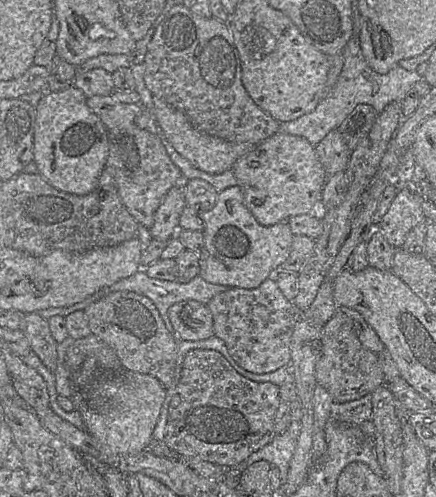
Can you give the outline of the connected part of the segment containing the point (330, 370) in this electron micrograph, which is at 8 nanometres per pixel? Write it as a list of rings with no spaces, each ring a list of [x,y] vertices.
[[[338,309],[332,318],[322,328],[322,354],[315,366],[317,385],[325,388],[333,402],[342,404],[360,399],[372,394],[379,386],[386,385],[385,375],[379,363],[378,355],[364,348],[358,339],[352,319]]]

